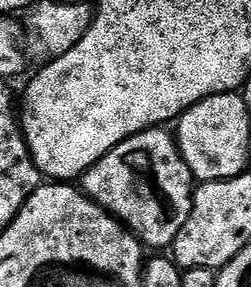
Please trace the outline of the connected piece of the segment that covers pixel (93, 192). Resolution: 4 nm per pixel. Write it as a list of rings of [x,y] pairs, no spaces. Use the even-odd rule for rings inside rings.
[[[150,128],[123,140],[83,175],[85,193],[103,209],[108,210],[113,217],[118,218],[141,241],[142,247],[150,251],[153,249],[153,252],[164,251],[161,250],[164,246],[165,249],[172,247],[179,236],[179,228],[187,224],[187,216],[191,216],[193,207],[195,179],[183,160],[176,137],[167,131],[165,128]]]

